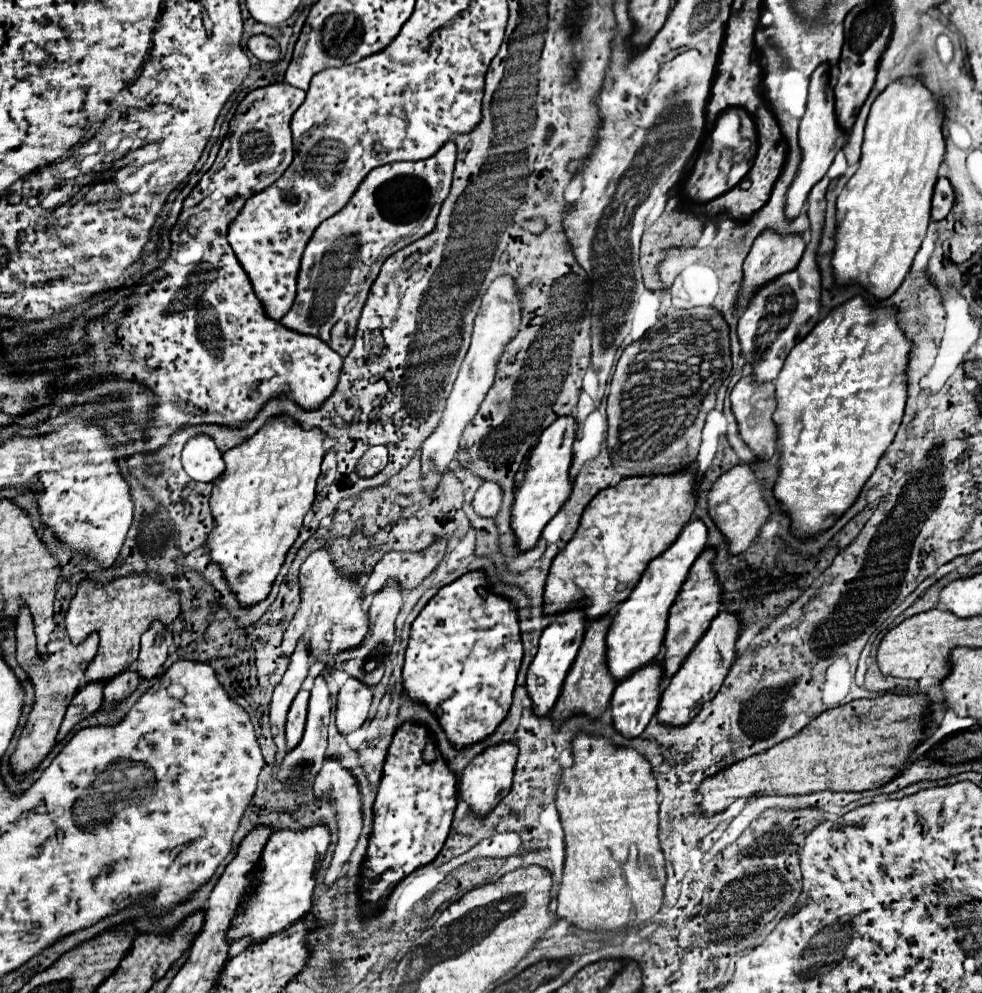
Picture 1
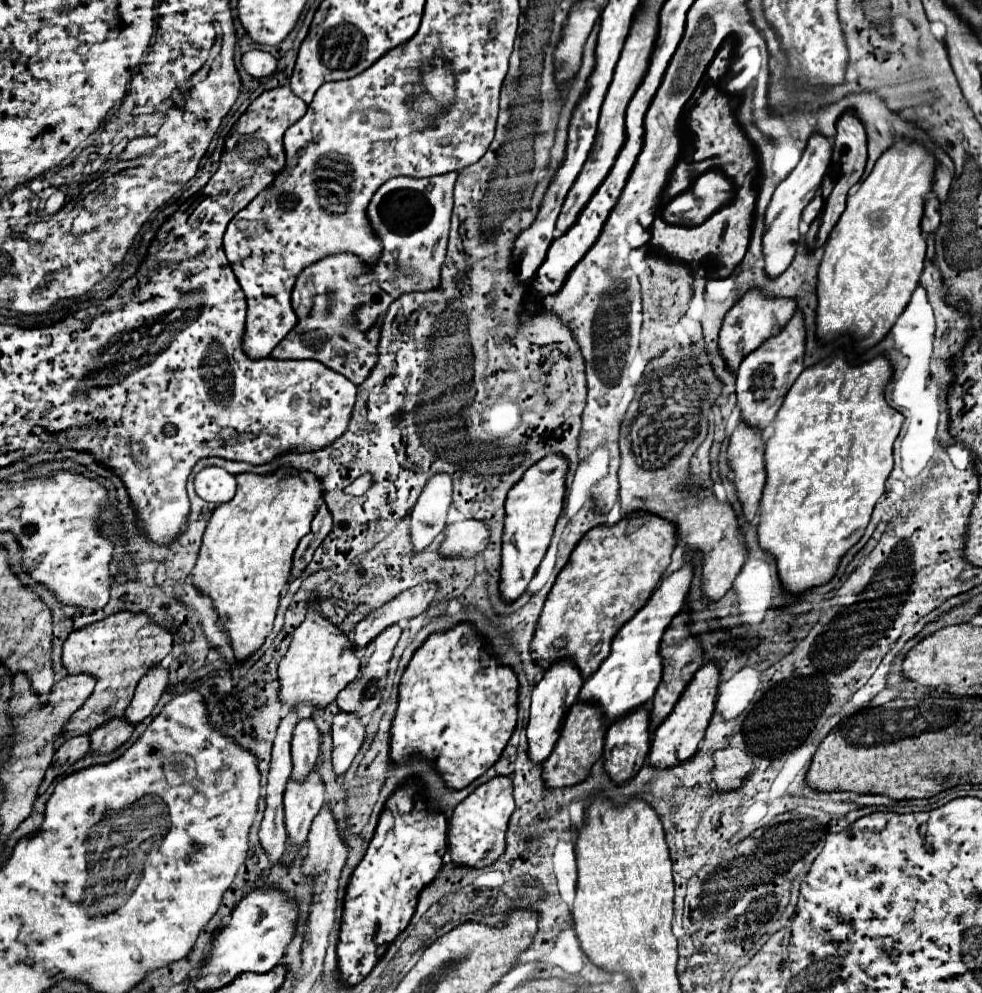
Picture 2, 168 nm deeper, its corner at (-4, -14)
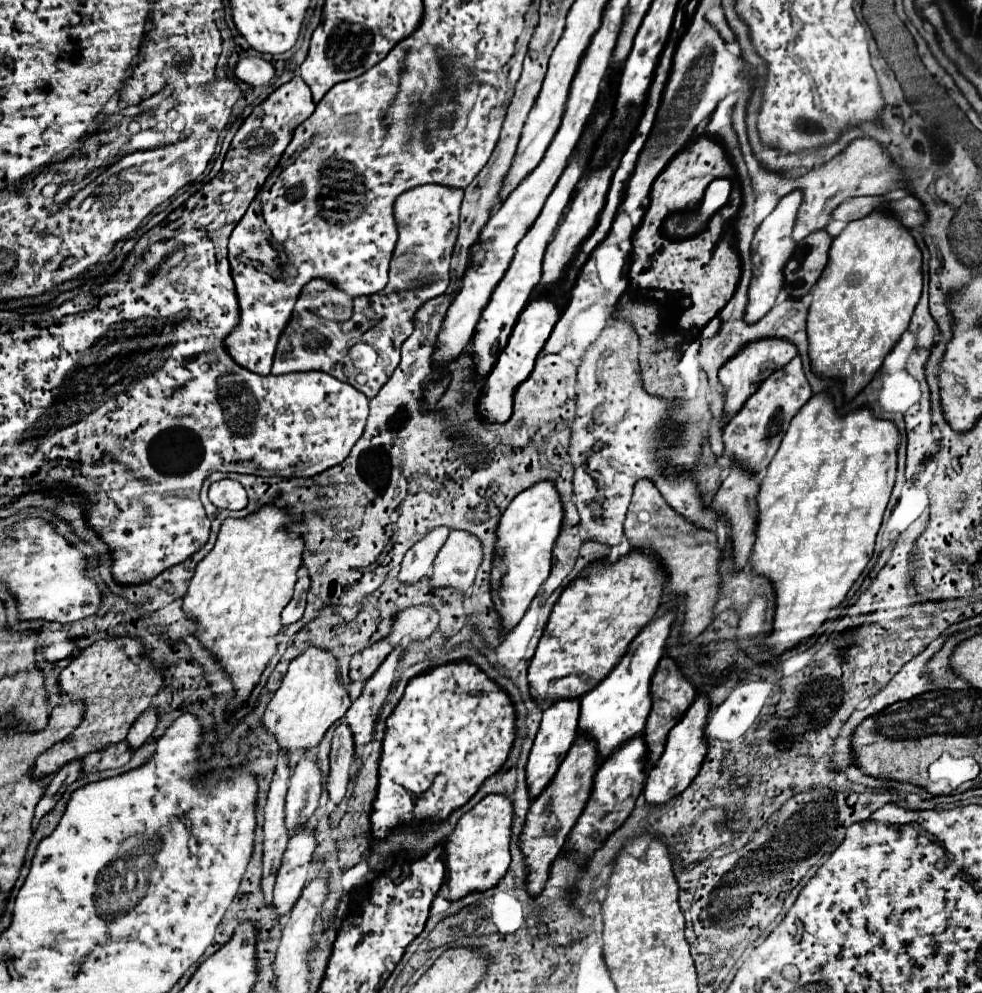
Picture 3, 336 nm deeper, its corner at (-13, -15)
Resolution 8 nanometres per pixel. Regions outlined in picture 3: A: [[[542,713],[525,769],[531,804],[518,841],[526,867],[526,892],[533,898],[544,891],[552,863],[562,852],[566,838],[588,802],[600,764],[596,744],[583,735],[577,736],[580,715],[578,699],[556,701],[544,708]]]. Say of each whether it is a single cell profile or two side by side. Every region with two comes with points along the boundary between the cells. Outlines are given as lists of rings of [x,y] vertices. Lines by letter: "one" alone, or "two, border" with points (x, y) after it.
A: two, border (577, 736), (559, 764), (555, 774), (538, 796), (531, 801)

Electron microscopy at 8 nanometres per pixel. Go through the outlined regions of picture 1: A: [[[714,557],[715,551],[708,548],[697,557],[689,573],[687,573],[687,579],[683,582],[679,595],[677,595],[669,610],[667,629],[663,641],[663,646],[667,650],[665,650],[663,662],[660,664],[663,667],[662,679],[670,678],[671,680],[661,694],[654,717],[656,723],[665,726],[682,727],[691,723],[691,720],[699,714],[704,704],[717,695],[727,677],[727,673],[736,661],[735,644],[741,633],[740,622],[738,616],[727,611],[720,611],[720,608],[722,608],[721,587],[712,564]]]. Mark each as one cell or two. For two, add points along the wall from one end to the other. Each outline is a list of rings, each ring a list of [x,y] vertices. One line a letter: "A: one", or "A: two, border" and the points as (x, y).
A: two, border (719, 610), (695, 644), (671, 678)

